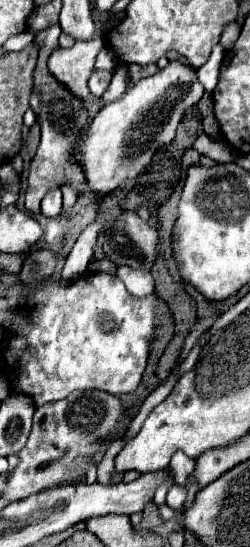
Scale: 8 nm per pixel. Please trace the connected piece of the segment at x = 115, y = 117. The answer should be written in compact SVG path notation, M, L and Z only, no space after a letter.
M169 62L167 68L163 68L161 72L157 72L155 76L143 78L137 84L133 84L123 98L103 106L97 116L93 118L87 134L81 138L79 142L79 164L83 166L83 174L85 174L85 190L91 192L93 196L105 196L111 194L119 188L125 188L133 178L137 178L153 160L155 152L163 150L165 146L169 146L175 138L175 130L183 118L183 114L193 108L201 96L203 96L205 88L201 86L201 82L197 80L197 72L189 66L183 66L181 62Z

